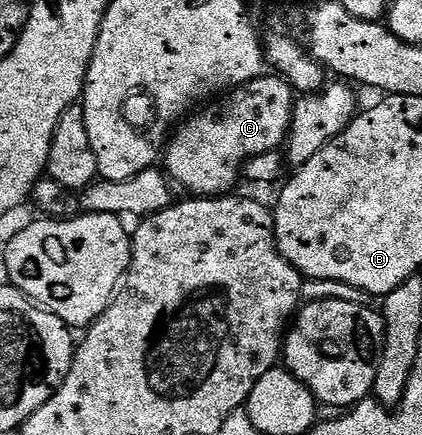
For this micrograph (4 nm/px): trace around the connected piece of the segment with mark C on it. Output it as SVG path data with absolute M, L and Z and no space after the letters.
M272 77L253 78L250 82L244 82L242 86L232 87L216 100L210 101L208 104L202 105L196 112L190 113L172 131L163 150L163 162L165 158L163 166L170 179L178 187L186 186L187 189L194 190L192 193L197 196L228 195L232 191L229 189L236 184L237 177L239 179L242 177L246 160L259 156L263 152L281 150L286 145L289 137L289 125L293 119L295 91L284 78Z

